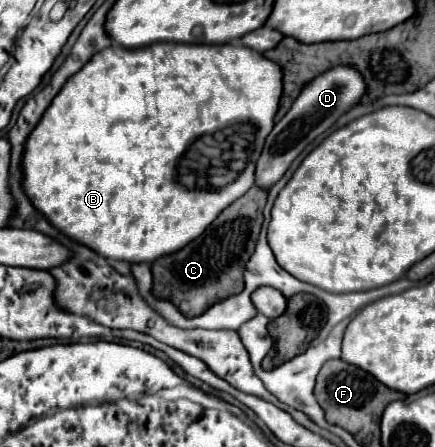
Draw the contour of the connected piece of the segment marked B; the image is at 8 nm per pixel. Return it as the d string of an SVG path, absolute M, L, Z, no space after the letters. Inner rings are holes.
M155 43L143 49L123 49L123 47L107 47L99 51L75 77L69 77L51 105L45 109L43 117L35 125L33 133L29 133L23 155L21 155L21 187L33 207L41 211L47 221L59 229L69 239L91 247L95 253L103 253L103 257L127 263L153 263L155 259L179 251L187 241L193 241L203 233L215 217L231 205L231 201L239 199L247 189L253 187L255 161L263 149L265 137L273 129L273 119L279 109L279 97L283 93L281 85L281 67L261 53L237 45L185 45L185 43Z

